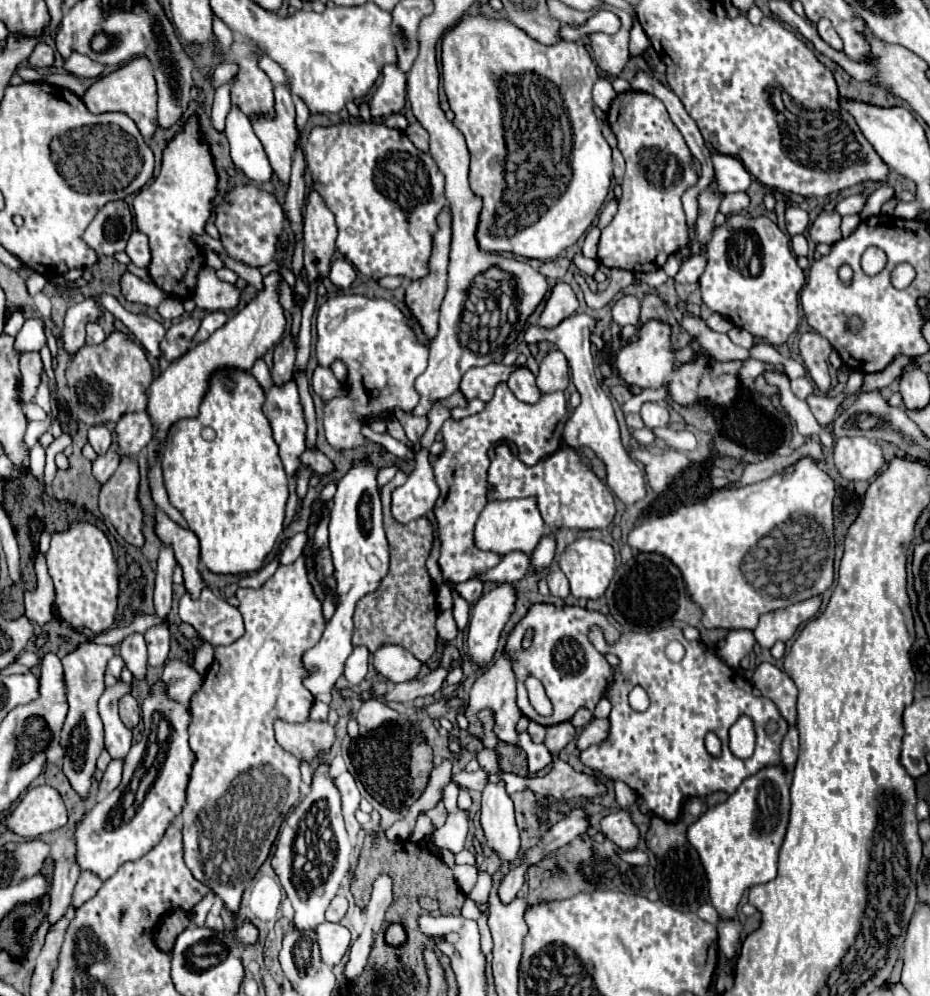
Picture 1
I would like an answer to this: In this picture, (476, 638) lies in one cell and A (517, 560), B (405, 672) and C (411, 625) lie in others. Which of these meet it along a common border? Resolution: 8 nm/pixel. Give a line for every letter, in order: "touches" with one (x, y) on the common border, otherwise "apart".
A: touches (503, 581)
B: apart
C: apart

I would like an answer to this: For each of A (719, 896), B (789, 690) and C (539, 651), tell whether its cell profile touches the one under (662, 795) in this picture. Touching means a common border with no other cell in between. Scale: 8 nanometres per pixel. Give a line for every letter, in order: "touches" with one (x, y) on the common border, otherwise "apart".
A: touches (753, 774)
B: touches (777, 707)
C: touches (617, 640)

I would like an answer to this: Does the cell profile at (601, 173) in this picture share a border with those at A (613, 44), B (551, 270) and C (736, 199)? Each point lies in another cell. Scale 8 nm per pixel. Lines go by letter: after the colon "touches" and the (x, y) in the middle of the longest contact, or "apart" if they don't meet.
A: touches (593, 60)
B: touches (554, 258)
C: apart

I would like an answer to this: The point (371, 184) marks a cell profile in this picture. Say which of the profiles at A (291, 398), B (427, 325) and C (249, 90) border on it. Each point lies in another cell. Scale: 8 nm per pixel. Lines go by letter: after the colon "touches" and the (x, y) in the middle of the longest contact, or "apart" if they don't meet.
A: apart
B: touches (432, 249)
C: apart

